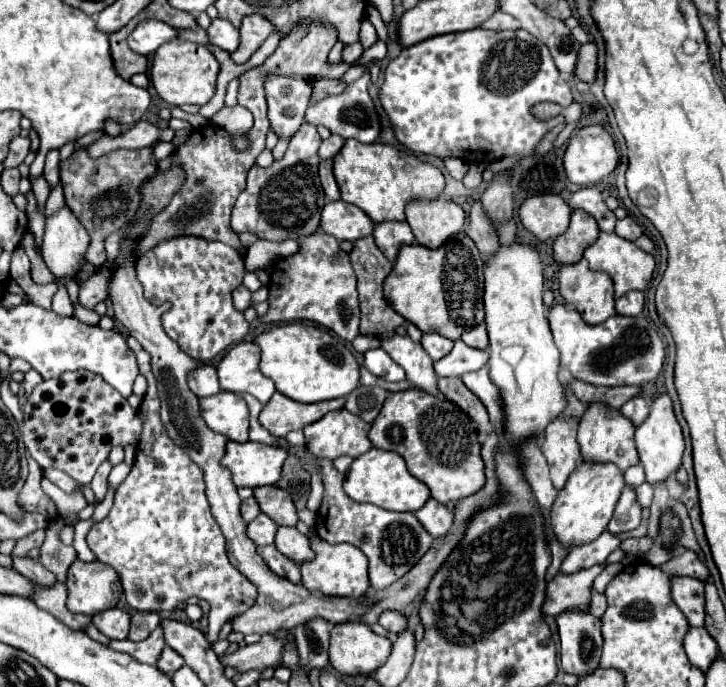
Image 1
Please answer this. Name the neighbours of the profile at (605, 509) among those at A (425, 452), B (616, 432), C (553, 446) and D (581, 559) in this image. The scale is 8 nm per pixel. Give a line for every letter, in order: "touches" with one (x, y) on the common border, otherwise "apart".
A: apart
B: touches (605, 463)
C: touches (568, 476)
D: touches (589, 541)

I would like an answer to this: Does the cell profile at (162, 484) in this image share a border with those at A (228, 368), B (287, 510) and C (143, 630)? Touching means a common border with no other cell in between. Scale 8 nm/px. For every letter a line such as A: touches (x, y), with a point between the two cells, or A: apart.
A: apart
B: apart
C: touches (145, 611)

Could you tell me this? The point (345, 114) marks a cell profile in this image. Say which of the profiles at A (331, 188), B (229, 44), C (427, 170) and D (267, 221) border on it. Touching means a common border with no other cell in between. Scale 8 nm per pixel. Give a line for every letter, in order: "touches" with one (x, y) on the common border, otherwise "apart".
A: apart
B: apart
C: touches (361, 141)
D: touches (310, 123)

